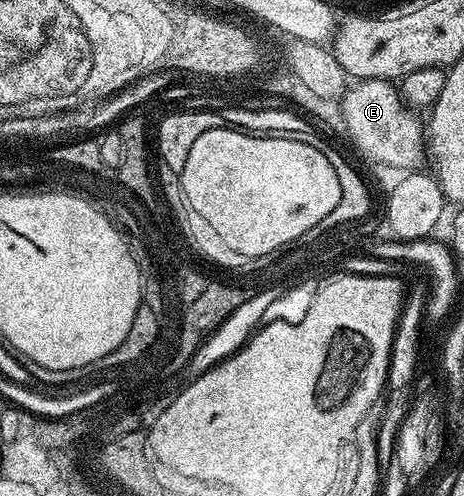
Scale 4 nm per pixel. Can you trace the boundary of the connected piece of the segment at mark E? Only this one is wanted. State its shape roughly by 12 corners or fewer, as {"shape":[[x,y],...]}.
{"shape":[[393,81],[347,85],[342,118],[370,158],[410,172],[424,122]]}

